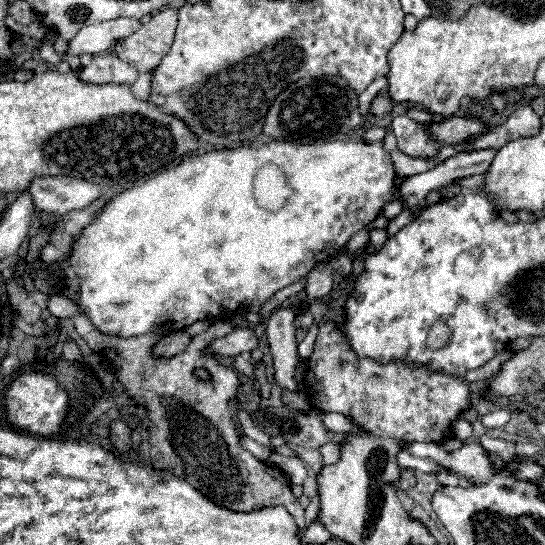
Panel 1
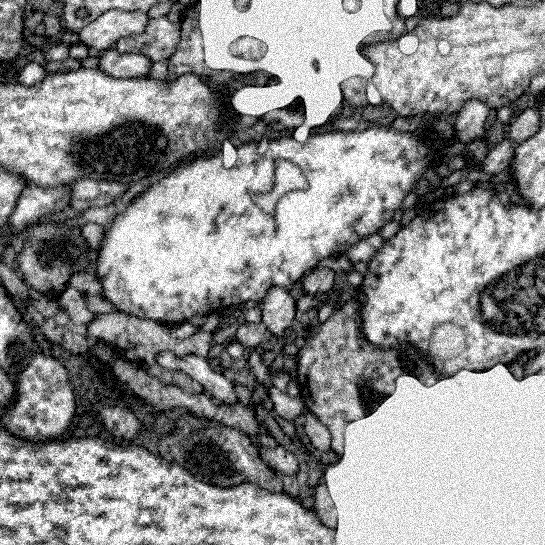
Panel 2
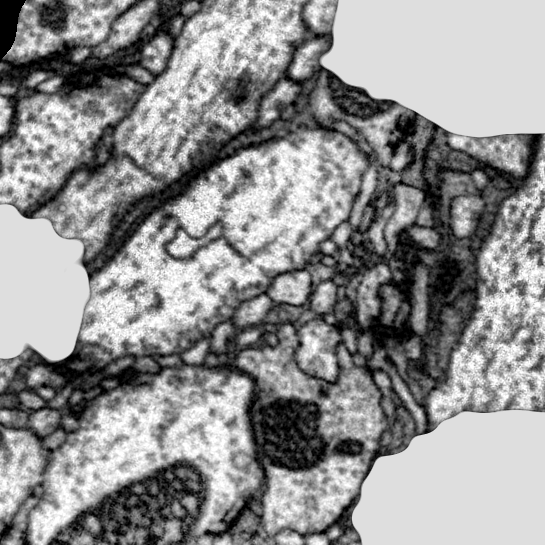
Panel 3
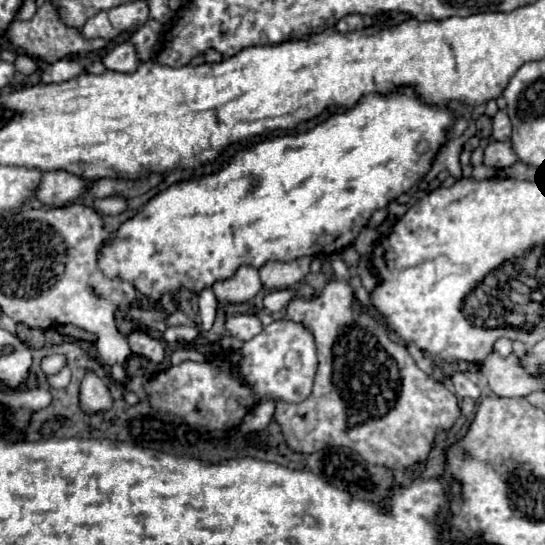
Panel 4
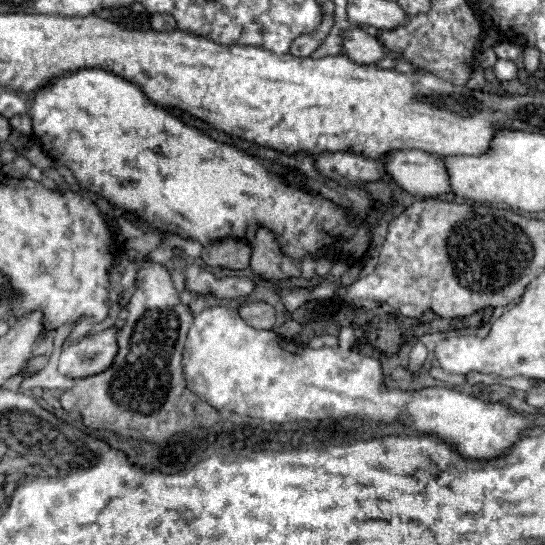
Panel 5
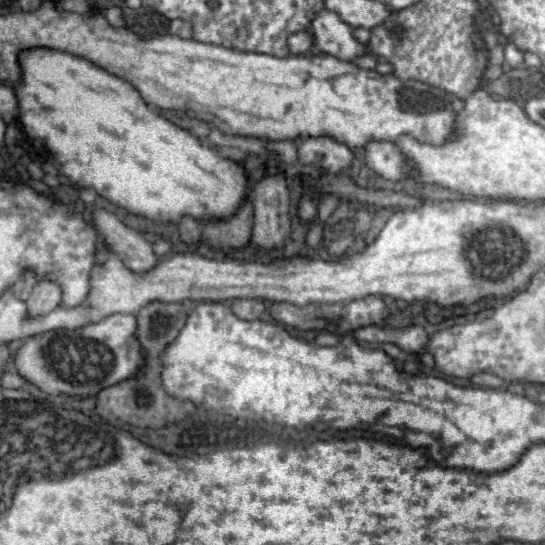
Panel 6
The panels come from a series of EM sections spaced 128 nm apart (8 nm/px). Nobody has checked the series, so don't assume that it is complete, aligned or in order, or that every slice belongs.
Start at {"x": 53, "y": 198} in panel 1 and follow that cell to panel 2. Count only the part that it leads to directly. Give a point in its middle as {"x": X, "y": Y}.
{"x": 88, "y": 193}

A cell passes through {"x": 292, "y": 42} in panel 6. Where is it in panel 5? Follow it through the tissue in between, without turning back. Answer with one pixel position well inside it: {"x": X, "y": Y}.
{"x": 304, "y": 46}

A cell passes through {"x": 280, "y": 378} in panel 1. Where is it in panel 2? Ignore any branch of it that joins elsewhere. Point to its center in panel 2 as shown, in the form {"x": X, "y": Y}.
{"x": 278, "y": 307}

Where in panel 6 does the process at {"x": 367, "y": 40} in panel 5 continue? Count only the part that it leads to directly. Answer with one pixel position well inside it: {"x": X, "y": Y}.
{"x": 332, "y": 36}

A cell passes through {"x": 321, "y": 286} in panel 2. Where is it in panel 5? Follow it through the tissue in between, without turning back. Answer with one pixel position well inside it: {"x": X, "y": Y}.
{"x": 233, "y": 254}

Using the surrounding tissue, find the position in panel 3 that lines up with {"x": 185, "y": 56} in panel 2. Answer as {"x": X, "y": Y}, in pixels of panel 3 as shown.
{"x": 133, "y": 86}

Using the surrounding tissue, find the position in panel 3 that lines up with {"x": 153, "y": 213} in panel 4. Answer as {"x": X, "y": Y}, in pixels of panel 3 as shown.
{"x": 261, "y": 169}

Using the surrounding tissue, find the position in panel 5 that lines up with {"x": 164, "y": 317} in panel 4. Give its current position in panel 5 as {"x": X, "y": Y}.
{"x": 345, "y": 313}

